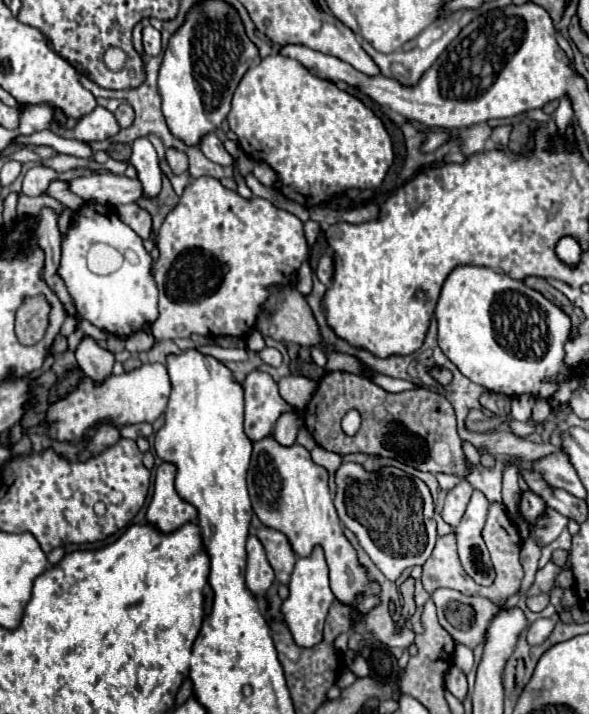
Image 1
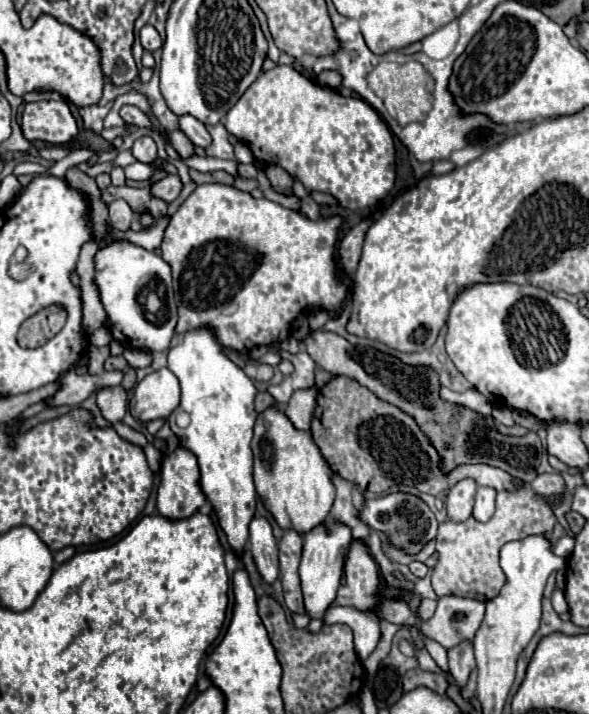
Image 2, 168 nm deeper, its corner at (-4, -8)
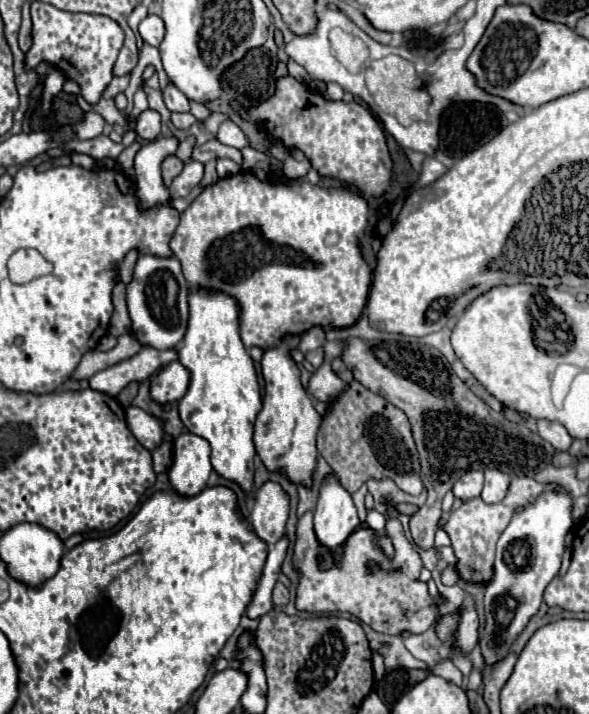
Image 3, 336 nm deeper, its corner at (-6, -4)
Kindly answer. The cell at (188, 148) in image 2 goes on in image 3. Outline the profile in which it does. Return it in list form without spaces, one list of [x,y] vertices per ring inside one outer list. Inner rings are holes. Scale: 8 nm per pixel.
[[[171,113],[171,123],[177,127],[177,129],[189,129],[193,123],[195,123],[195,117],[191,113]]]

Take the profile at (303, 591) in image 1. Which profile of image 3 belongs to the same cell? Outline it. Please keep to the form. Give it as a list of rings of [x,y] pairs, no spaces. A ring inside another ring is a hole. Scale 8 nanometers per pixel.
[[[329,475],[321,485],[317,509],[315,509],[315,537],[325,549],[317,557],[321,571],[333,567],[333,553],[341,547],[347,537],[361,525],[351,495],[341,487],[335,475]]]

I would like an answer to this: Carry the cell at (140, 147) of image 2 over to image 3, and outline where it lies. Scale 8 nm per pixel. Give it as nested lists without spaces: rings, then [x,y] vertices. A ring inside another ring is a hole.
[[[151,109],[143,111],[135,121],[135,133],[143,141],[155,141],[159,135],[159,127],[161,127],[161,117],[157,111]]]

